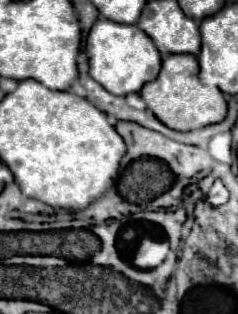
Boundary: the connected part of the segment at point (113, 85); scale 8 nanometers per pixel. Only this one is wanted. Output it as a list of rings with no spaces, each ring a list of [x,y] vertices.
[[[98,18],[86,38],[86,50],[90,56],[90,76],[116,96],[140,92],[140,88],[160,72],[160,54],[154,42],[142,34],[136,24],[118,24]]]

